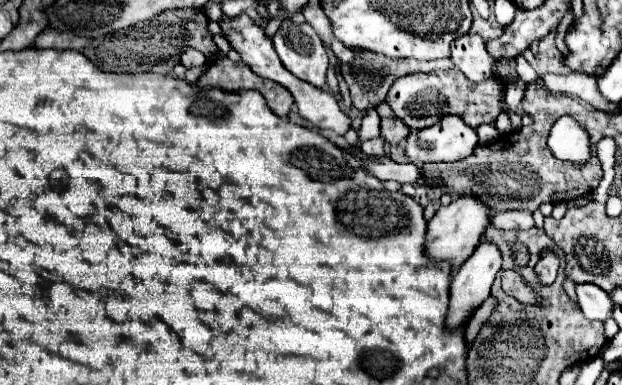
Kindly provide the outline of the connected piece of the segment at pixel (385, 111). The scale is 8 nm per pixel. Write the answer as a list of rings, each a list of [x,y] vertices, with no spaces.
[[[387,102],[379,104],[379,108],[375,108],[375,110],[381,116],[381,136],[390,145],[402,143],[405,140],[405,136],[409,134],[409,127],[391,112],[391,108],[387,108]]]

